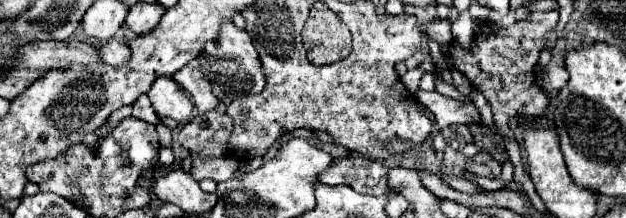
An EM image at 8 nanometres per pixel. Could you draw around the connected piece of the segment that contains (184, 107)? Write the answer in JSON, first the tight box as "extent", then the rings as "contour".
{"extent":[147,77,193,123],"contour":[[[171,77],[157,79],[147,95],[151,99],[151,105],[153,105],[155,113],[161,119],[171,117],[177,123],[187,123],[191,119],[193,103]]]}

